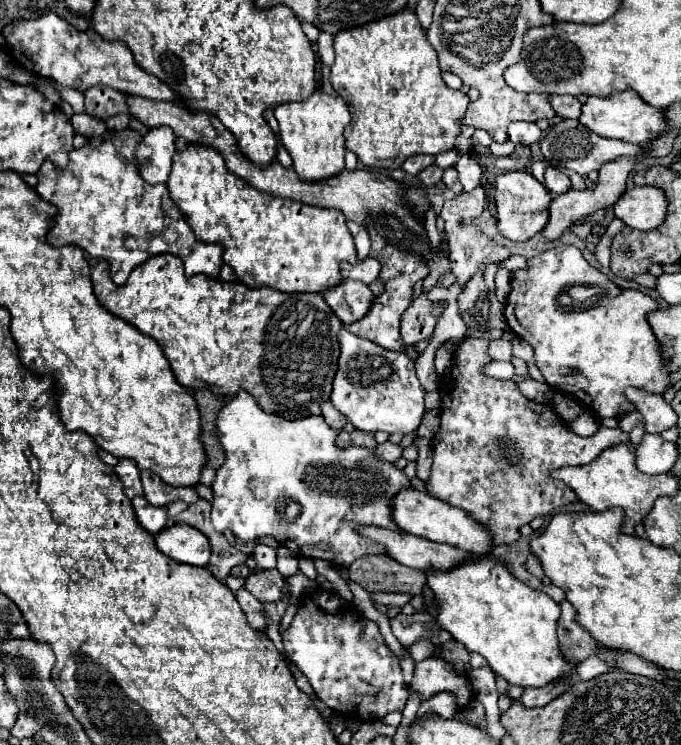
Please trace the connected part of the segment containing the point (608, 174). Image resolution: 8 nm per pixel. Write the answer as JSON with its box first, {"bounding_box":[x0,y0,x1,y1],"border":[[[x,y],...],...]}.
{"bounding_box":[542,157,636,241],"border":[[[620,157],[620,159],[612,161],[612,163],[606,163],[606,165],[602,165],[602,169],[600,169],[600,181],[594,187],[590,187],[586,191],[570,189],[568,193],[564,193],[560,197],[554,197],[552,205],[550,205],[550,219],[548,219],[548,225],[542,229],[542,235],[548,241],[558,241],[576,221],[580,221],[584,217],[590,217],[596,209],[612,207],[616,203],[616,199],[620,199],[620,195],[626,191],[628,173],[632,171],[634,161],[636,161],[634,157]]]}

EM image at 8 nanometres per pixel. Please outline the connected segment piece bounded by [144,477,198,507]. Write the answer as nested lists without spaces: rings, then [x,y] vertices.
[[[158,477],[158,483],[144,483],[144,497],[154,507],[166,507],[172,501],[194,503],[198,499],[192,487],[172,487],[168,483],[160,483],[160,477]]]

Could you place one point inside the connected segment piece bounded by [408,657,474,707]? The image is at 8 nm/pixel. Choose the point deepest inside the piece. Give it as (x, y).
(432, 675)

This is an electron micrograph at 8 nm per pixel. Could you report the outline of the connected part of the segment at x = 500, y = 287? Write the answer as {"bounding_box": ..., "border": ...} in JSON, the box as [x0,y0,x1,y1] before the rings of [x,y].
{"bounding_box":[494,267,510,303],"border":[[[504,267],[498,268],[496,276],[494,279],[495,282],[495,294],[501,303],[505,303],[510,293],[510,271]]]}

